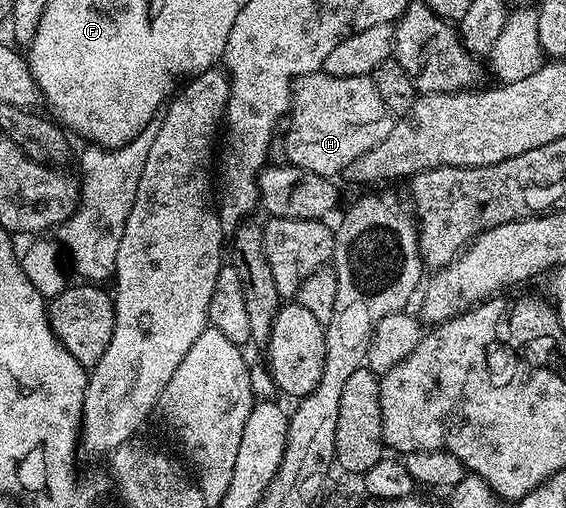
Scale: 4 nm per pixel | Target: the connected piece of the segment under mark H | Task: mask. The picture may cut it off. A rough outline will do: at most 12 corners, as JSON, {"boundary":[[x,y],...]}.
{"boundary":[[371,76],[293,84],[286,163],[346,173],[393,130]]}

